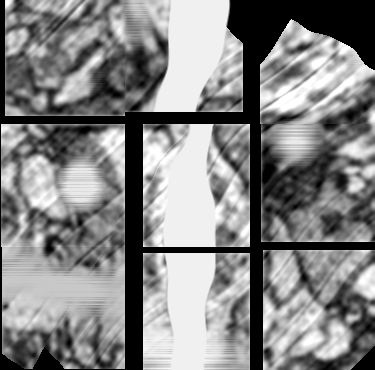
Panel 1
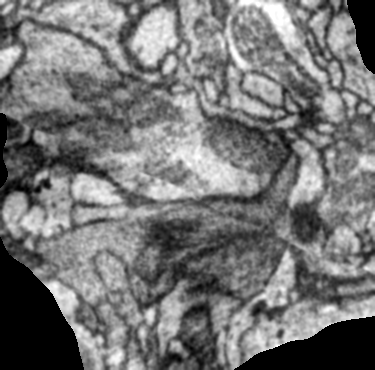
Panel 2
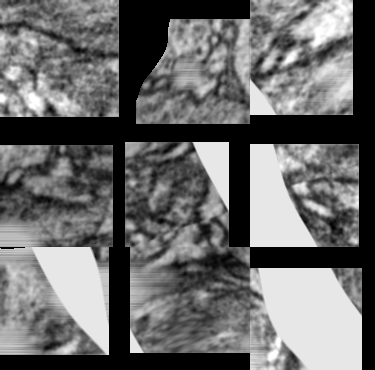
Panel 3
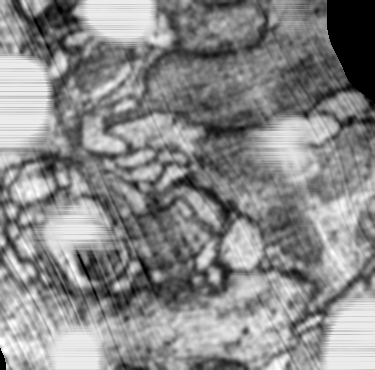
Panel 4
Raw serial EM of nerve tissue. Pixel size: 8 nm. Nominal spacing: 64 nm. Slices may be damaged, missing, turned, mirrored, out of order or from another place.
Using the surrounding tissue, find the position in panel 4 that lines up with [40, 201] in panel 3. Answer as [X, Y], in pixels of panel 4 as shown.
[213, 13]

